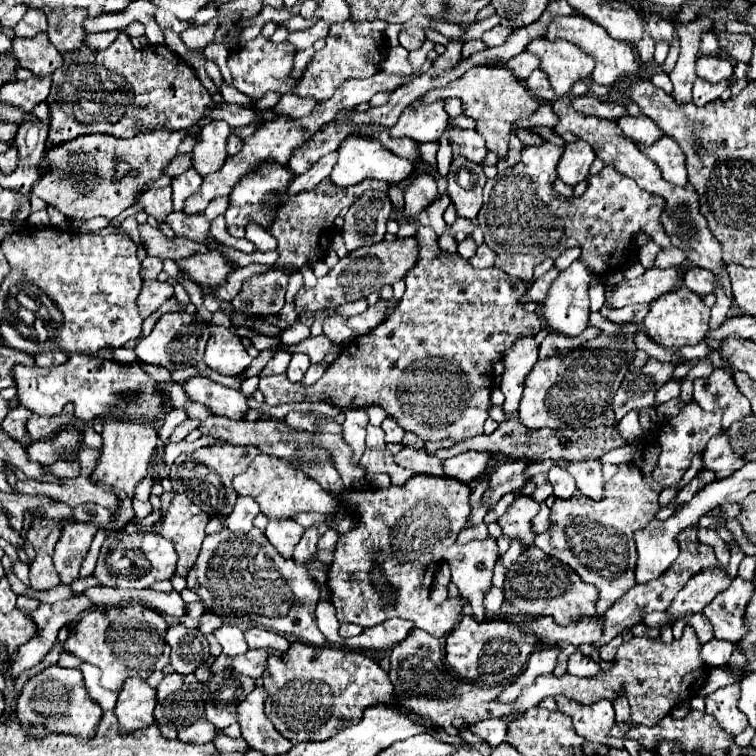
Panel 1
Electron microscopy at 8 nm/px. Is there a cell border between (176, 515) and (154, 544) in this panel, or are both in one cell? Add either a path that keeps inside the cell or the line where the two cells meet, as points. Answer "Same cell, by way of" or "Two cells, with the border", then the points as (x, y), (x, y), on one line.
Two cells, with the border (154, 531), (157, 534), (160, 534), (162, 537), (165, 537), (169, 542), (173, 543), (173, 550), (176, 550), (176, 553), (178, 554), (176, 574)

